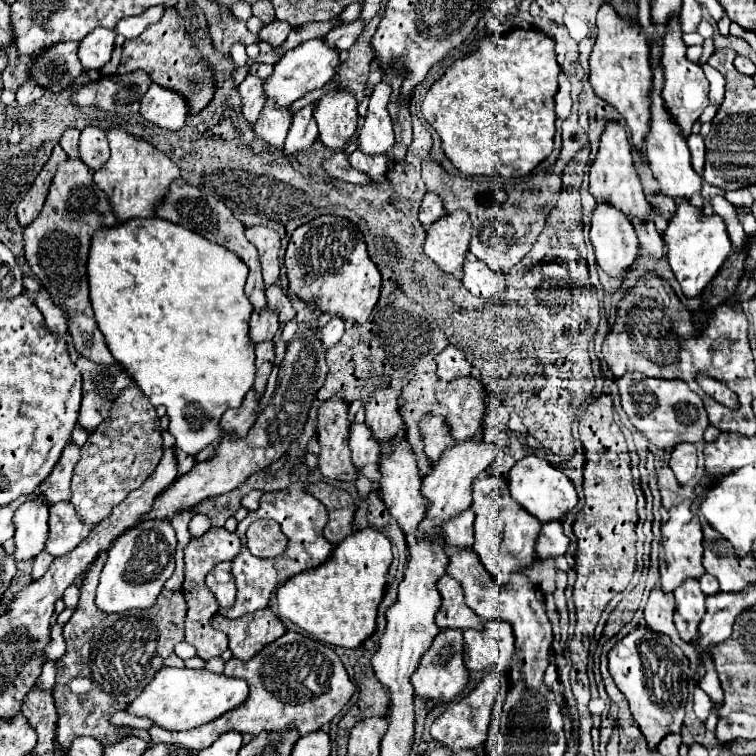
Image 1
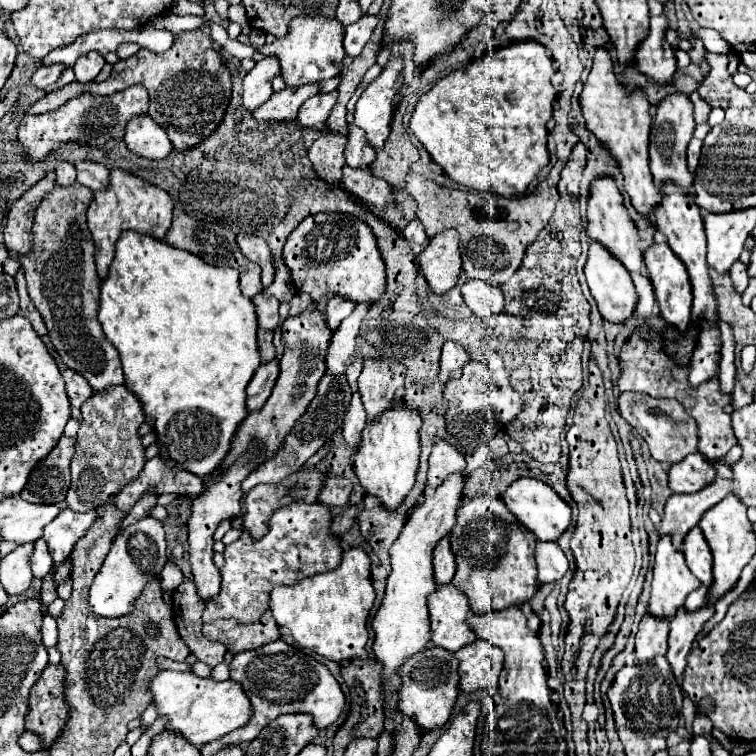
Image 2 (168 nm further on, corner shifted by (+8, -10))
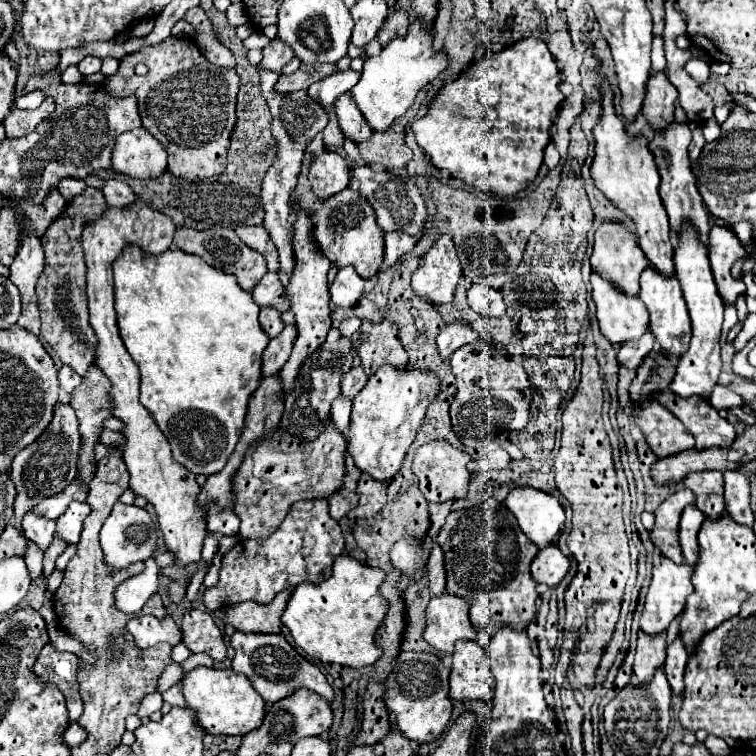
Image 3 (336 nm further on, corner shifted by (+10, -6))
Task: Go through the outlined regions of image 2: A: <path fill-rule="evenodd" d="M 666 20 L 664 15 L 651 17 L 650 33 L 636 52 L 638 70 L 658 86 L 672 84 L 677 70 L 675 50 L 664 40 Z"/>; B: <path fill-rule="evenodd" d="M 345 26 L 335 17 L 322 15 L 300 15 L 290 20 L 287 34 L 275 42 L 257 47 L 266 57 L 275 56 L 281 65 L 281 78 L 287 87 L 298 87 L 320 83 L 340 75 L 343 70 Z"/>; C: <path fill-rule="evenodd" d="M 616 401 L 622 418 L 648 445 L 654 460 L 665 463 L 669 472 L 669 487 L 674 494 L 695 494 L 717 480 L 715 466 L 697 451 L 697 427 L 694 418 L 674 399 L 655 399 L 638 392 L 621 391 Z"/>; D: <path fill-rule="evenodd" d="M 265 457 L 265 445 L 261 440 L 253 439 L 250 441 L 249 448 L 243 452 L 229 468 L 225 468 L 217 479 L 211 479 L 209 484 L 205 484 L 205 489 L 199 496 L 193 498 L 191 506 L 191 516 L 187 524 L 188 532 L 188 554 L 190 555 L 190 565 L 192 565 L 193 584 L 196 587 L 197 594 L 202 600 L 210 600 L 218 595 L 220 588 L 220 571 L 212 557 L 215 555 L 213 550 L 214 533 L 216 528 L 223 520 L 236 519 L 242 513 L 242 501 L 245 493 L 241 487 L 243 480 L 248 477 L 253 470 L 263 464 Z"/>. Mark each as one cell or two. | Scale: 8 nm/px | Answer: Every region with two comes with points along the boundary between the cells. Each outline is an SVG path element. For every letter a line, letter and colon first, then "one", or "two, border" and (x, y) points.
A: one
B: one
C: two, border (696, 452), (689, 453), (680, 461), (671, 463), (668, 466)
D: one

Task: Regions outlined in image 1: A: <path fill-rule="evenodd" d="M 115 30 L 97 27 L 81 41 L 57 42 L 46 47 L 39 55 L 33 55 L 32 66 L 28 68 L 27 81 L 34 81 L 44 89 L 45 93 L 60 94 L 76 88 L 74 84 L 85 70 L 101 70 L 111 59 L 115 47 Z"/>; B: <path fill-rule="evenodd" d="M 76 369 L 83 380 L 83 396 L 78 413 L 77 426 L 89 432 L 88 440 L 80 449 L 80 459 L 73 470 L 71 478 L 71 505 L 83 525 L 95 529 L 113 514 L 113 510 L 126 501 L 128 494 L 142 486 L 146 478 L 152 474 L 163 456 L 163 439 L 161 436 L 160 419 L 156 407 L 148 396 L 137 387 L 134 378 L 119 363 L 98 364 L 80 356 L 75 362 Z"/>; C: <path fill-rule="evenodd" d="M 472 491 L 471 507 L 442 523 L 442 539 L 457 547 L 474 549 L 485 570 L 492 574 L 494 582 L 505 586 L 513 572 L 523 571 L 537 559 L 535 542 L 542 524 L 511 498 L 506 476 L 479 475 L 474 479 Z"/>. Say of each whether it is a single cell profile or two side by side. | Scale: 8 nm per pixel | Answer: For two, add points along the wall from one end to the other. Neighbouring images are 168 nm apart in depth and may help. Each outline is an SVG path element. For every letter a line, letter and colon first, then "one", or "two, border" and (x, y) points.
A: two, border (79, 41), (77, 55), (84, 70)
B: two, border (136, 386), (133, 385), (126, 388), (116, 398), (109, 416), (89, 433)
C: two, border (471, 506), (474, 512), (472, 524), (474, 533), (473, 548)

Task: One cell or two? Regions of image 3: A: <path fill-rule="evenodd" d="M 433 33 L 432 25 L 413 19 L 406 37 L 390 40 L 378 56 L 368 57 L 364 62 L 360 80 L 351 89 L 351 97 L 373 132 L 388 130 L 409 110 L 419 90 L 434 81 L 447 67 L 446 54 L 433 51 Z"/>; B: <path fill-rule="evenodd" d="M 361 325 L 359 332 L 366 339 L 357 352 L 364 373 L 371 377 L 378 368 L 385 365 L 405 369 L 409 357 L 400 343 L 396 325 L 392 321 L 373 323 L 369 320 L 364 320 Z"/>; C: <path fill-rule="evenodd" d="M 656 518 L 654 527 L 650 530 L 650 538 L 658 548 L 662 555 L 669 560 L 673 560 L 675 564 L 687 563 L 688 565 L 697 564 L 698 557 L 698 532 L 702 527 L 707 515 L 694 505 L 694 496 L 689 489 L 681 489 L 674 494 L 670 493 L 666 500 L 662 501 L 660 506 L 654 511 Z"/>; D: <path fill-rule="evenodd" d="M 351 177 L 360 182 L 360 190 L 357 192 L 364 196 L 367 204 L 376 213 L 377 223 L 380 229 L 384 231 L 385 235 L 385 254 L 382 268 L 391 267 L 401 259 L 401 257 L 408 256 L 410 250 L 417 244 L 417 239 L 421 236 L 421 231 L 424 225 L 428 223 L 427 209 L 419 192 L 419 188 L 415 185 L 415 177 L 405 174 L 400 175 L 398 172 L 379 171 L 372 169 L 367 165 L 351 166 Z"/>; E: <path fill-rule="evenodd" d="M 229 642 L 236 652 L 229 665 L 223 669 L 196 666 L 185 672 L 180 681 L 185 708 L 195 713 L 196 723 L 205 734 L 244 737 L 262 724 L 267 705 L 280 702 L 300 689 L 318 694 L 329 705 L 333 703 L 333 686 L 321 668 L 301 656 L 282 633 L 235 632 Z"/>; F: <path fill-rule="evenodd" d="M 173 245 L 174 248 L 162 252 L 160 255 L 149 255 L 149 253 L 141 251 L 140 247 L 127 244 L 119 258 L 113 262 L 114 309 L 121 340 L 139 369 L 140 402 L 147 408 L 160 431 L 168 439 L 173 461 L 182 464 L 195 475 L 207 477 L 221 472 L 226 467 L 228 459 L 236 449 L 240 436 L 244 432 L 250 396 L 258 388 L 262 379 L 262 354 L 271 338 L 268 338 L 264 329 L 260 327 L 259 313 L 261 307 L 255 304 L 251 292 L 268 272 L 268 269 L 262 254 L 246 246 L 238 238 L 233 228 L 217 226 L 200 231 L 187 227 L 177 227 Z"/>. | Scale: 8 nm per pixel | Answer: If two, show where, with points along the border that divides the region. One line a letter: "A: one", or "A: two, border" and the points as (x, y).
A: one
B: one
C: two, border (695, 505), (689, 504), (681, 512), (678, 522), (678, 542), (684, 561)
D: two, border (384, 232), (403, 230), (416, 239)
E: two, border (229, 665), (233, 671), (242, 673), (247, 678), (253, 689), (267, 704)
F: two, border (174, 248), (197, 255), (214, 267), (232, 274), (237, 283), (250, 293)

